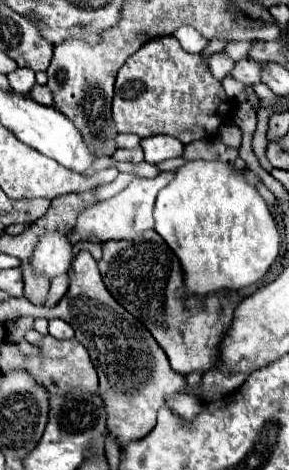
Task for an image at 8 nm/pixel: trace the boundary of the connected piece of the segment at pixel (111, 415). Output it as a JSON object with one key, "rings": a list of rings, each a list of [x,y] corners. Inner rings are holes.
{"rings":[[[79,250],[69,268],[69,290],[55,308],[35,308],[33,318],[61,318],[69,322],[75,330],[75,338],[87,348],[97,374],[99,374],[99,396],[105,398],[107,430],[123,448],[127,442],[141,440],[153,430],[157,412],[165,408],[165,398],[173,392],[195,392],[203,400],[213,400],[213,396],[227,396],[235,392],[243,382],[245,374],[223,374],[219,370],[209,370],[203,374],[201,384],[193,390],[185,382],[185,376],[173,372],[163,348],[151,336],[151,332],[129,314],[117,300],[107,292],[97,262],[87,250]]]}

